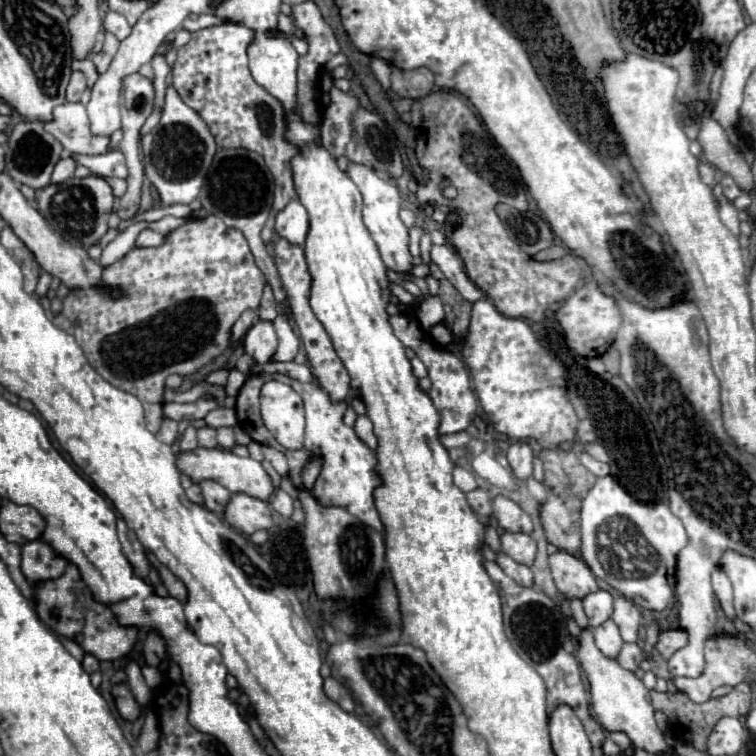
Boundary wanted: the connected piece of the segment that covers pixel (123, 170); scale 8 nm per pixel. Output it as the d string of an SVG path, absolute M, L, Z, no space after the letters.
M111 150L107 154L97 154L97 156L73 156L79 164L91 168L99 176L109 176L109 178L121 178L127 180L127 164L125 158L119 150Z

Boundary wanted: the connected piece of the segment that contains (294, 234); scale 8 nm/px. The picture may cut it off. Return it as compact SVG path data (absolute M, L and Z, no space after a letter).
M291 200L279 214L275 214L275 232L291 244L301 246L307 238L309 218L299 200Z

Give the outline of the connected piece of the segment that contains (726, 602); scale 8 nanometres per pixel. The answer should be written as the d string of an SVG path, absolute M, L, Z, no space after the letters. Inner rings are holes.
M715 570L711 574L711 584L715 590L715 596L721 602L721 608L729 620L735 620L735 610L733 610L733 590L729 578L723 574L723 570Z

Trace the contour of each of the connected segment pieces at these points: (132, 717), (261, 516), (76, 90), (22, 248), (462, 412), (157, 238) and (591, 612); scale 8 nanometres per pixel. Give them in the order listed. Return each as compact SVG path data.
M115 684L113 686L113 698L115 698L115 706L121 714L123 720L129 720L129 722L135 722L141 714L141 708L139 704L135 702L131 690L127 684Z
M233 494L223 518L237 532L247 534L247 536L257 530L269 530L273 526L271 506L247 494Z
M73 72L67 86L67 102L79 102L81 94L87 90L87 80L81 72Z
M5 226L1 230L1 244L7 248L7 252L15 258L15 262L21 266L23 270L23 276L25 276L25 292L27 294L33 294L35 286L37 286L37 280L39 280L39 274L41 274L41 268L35 260L35 256L31 254L31 250L15 236L15 232Z
M395 314L391 316L391 326L395 330L395 336L403 342L403 346L415 350L417 358L427 366L429 370L429 378L433 380L433 388L429 390L429 396L435 404L435 408L439 410L441 414L441 426L439 426L439 434L445 436L445 434L453 434L453 432L461 432L465 430L475 412L477 412L477 398L475 398L475 392L471 390L471 382L469 382L469 370L465 368L465 364L455 356L451 354L449 350L445 348L435 348L431 344L431 340L421 332L419 324L403 314Z
M143 230L139 236L137 236L137 246L139 248L155 248L155 246L161 246L165 240L163 234L155 232L155 230Z
M597 590L583 598L583 608L589 618L589 628L601 626L613 614L613 596L609 592Z

